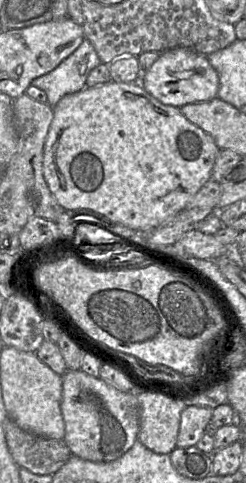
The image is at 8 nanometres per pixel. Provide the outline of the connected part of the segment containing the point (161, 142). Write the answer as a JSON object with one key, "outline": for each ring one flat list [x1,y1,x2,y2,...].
{"outline":[[111,80,95,87,87,86,79,92,62,97,53,107,53,111,54,118,44,147,43,170,51,192,65,210,91,210,137,232,150,231,184,210,200,188,212,177,212,169,220,151,213,138,191,123,182,114,180,108,165,105,150,95,140,82,124,83]]}

